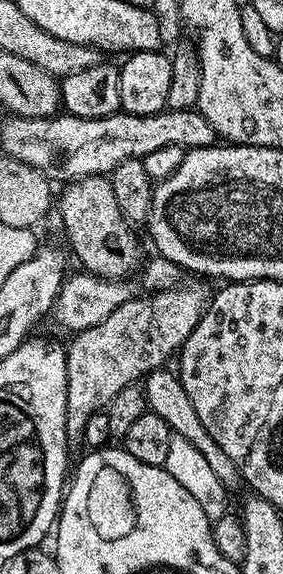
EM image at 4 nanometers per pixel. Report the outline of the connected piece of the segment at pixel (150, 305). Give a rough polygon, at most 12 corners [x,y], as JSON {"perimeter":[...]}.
{"perimeter":[[208,291],[129,299],[66,353],[67,444],[181,352]]}

